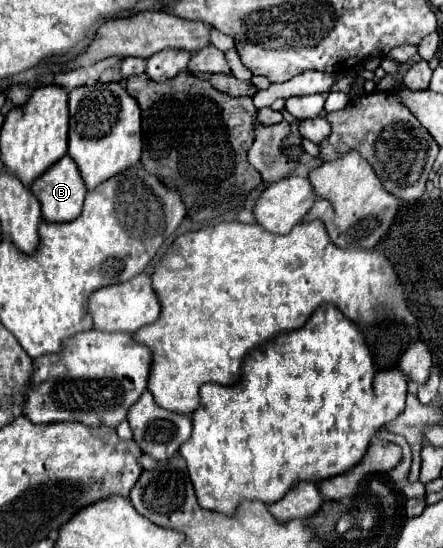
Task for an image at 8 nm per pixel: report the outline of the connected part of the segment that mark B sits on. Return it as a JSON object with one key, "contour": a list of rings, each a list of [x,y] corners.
{"contour":[[[65,156],[65,160],[59,160],[59,164],[53,164],[53,168],[35,180],[31,192],[41,204],[43,220],[61,224],[81,216],[87,188],[75,162]]]}

